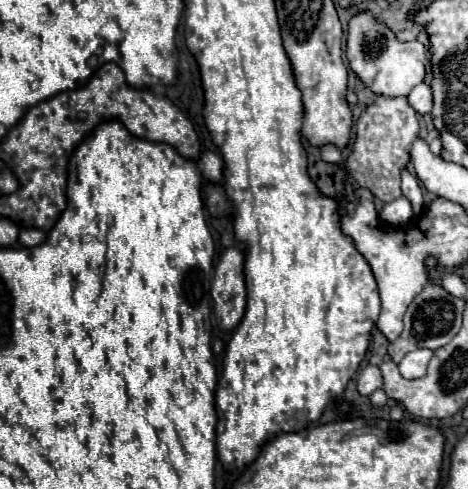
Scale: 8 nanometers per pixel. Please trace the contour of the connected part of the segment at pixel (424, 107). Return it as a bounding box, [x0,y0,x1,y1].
[407,82,433,114]

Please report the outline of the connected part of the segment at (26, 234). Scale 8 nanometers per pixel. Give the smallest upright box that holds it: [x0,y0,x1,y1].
[19,228,45,246]

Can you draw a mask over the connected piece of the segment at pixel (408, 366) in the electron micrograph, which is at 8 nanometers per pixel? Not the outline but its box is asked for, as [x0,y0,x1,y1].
[401,348,433,380]

